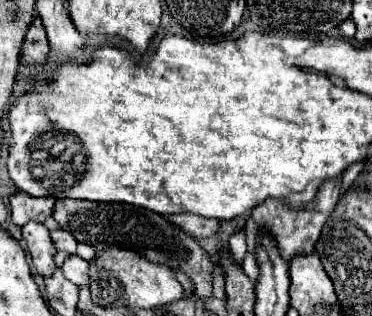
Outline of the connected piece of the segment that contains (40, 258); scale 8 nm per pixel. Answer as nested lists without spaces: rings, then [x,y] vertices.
[[[28,222],[22,226],[22,236],[28,244],[28,250],[32,254],[32,262],[36,266],[36,270],[42,276],[50,276],[52,270],[56,268],[54,264],[54,254],[56,248],[50,240],[50,232],[44,224],[36,224],[36,222]]]

